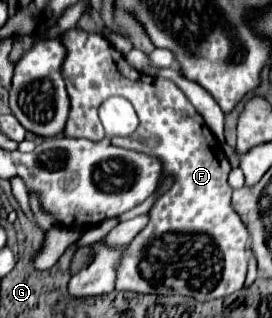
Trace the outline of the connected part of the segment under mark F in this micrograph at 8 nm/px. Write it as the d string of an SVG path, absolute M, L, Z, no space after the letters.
M71 28L67 36L63 36L63 42L67 48L67 58L63 62L63 78L71 98L71 112L65 124L65 136L101 140L105 132L99 122L97 108L109 96L123 96L133 104L139 116L139 128L131 136L111 138L111 142L121 148L141 150L147 154L159 156L163 162L163 174L175 176L175 184L171 186L171 190L165 192L149 210L149 216L151 216L149 224L145 226L141 234L137 234L137 238L133 238L127 252L123 254L123 260L117 268L115 290L129 290L139 294L161 294L161 296L191 296L199 302L215 300L215 298L237 292L245 284L245 274L247 274L245 246L249 242L249 232L247 232L247 226L241 222L239 214L231 206L233 188L227 182L231 164L221 150L221 144L215 140L215 136L211 134L211 130L199 116L199 112L193 108L187 96L173 82L163 78L151 78L135 70L123 58L123 54L117 48L113 48L105 38Z

